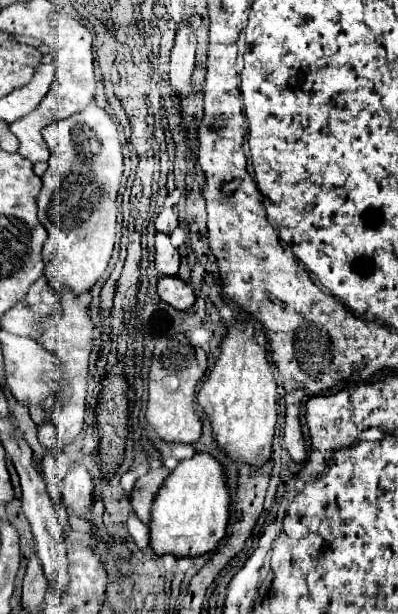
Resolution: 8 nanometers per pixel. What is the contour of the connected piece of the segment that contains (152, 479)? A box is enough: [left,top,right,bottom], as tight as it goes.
[132,466,170,524]

